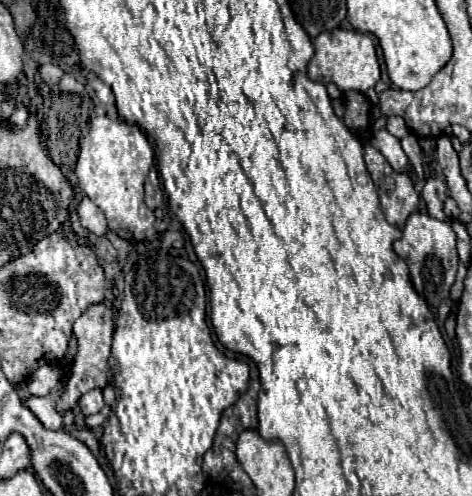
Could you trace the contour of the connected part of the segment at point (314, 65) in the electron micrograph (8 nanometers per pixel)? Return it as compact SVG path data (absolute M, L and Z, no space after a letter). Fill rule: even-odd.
M334 28L330 32L322 32L312 40L314 56L308 62L308 78L322 84L336 84L342 92L346 90L360 90L366 92L374 88L380 80L380 64L376 56L376 48L370 36L356 32L356 30L342 30Z

